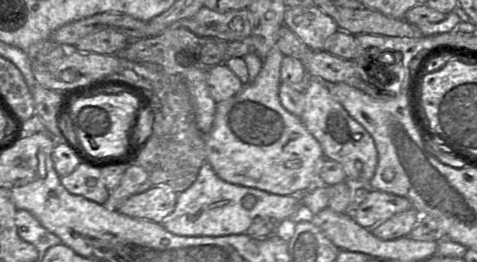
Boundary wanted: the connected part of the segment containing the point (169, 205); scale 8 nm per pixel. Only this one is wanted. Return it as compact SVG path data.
M152 186L142 193L129 197L114 209L132 218L162 223L174 211L177 197L178 193L169 187Z

